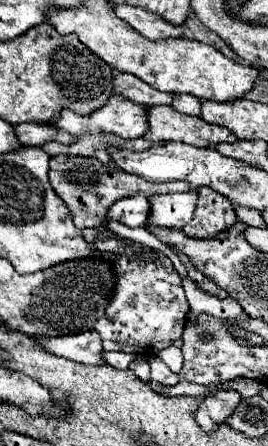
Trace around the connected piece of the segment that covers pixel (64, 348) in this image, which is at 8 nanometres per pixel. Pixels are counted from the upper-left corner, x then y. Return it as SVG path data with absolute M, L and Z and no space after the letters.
M83 331L77 335L63 335L63 337L37 337L37 345L47 353L77 363L105 365L101 337L95 331Z

